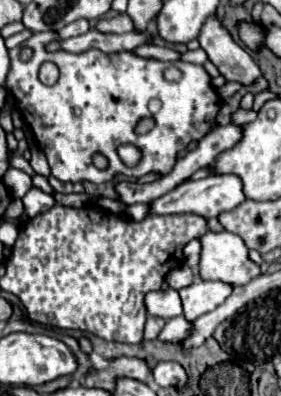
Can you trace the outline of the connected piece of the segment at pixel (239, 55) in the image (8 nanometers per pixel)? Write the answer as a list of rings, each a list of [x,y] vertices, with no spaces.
[[[216,17],[206,19],[198,41],[208,59],[218,67],[220,75],[228,81],[252,85],[260,77],[260,69],[254,63],[252,55],[232,41],[230,33],[220,25]]]

